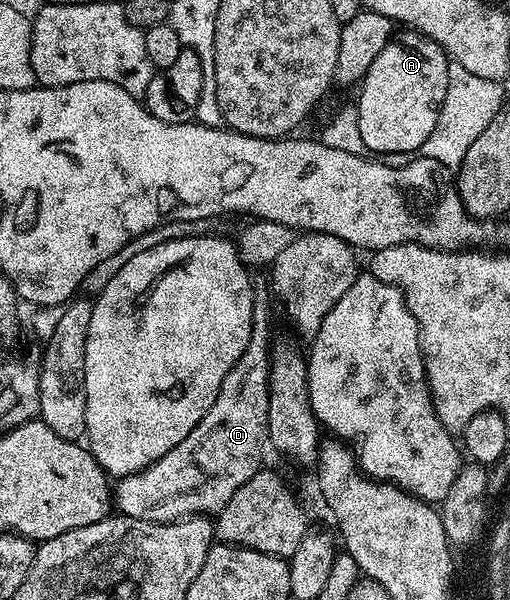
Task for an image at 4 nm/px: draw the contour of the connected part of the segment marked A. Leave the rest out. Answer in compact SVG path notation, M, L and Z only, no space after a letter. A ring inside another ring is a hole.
M413 30L401 34L402 37L391 39L390 44L376 54L376 62L368 66L366 77L357 89L360 138L364 138L364 146L370 154L417 153L432 134L444 94L448 94L451 61L446 51L429 36L420 36Z

